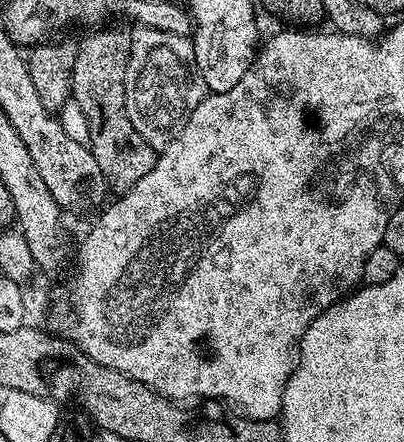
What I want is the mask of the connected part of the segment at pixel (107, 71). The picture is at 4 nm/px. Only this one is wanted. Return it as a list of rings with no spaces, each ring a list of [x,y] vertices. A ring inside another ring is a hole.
[[[99,27],[91,31],[78,44],[76,62],[72,70],[72,100],[82,111],[86,124],[90,127],[88,147],[94,153],[96,162],[104,174],[107,185],[115,188],[115,193],[126,192],[148,170],[152,170],[156,159],[156,149],[149,144],[132,126],[126,109],[126,71],[130,57],[130,32],[118,28]]]

